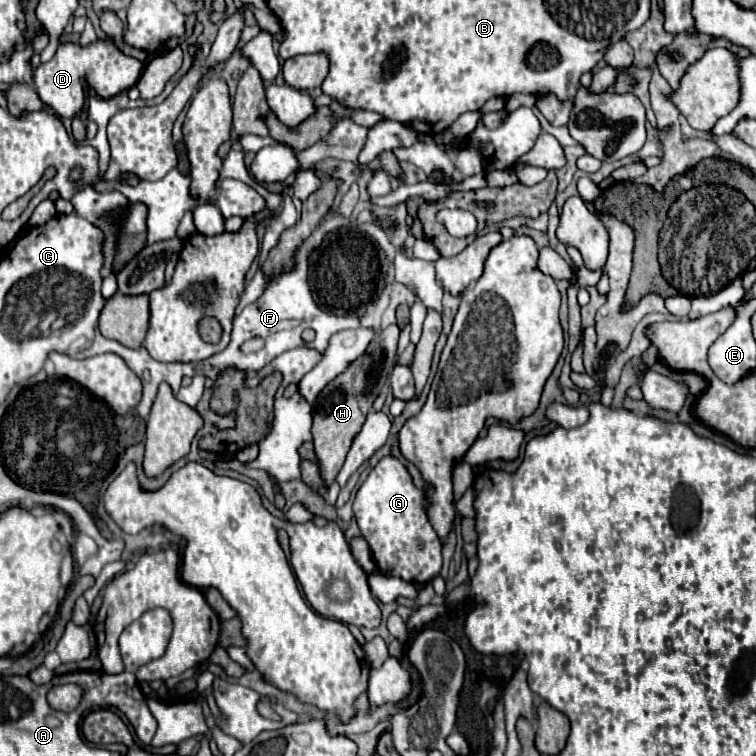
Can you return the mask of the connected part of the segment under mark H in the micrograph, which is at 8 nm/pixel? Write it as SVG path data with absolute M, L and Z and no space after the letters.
M397 325L383 329L379 339L367 349L367 353L363 357L355 359L331 383L327 383L327 387L315 399L315 405L311 411L311 415L313 415L313 443L315 443L315 457L319 463L319 473L321 473L325 487L335 483L335 477L337 477L339 469L343 467L343 461L351 449L351 441L363 427L363 421L373 407L373 401L377 399L377 395L381 391L381 383L389 381L389 373L395 367L397 339L399 339Z

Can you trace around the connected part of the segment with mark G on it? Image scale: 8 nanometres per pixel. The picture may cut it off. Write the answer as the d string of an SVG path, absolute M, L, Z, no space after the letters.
M383 457L369 473L365 483L359 487L355 501L353 501L353 513L357 519L357 525L361 529L361 535L369 543L371 555L379 567L379 573L385 577L399 577L409 583L431 583L441 573L441 539L437 537L435 529L429 523L427 517L429 501L425 497L425 489L419 489L413 485L413 477L409 475L407 467L395 459L395 457Z

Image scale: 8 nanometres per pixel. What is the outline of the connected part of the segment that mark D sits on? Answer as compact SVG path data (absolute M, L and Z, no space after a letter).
M111 39L95 41L91 45L75 45L75 43L61 43L55 57L49 63L43 63L35 69L35 89L39 99L53 107L57 115L73 119L81 113L85 105L85 89L95 89L101 97L113 97L115 93L131 89L143 71L143 63L123 55Z

